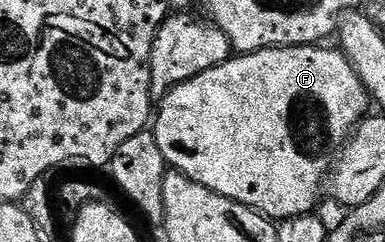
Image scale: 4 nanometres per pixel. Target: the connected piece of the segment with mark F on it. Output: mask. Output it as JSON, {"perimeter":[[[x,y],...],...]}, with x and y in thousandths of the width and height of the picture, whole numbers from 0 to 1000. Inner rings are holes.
{"perimeter":[[[839,182],[712,190],[704,207],[670,207],[655,223],[603,231],[571,273],[522,298],[509,322],[496,322],[488,339],[449,360],[410,426],[408,467],[397,488],[397,550],[408,579],[408,612],[418,612],[418,645],[434,665],[436,690],[462,702],[481,731],[501,740],[512,760],[522,760],[595,826],[649,851],[655,868],[670,868],[675,884],[688,884],[706,909],[810,880],[821,864],[818,847],[829,835],[829,764],[836,752],[842,764],[844,740],[857,723],[875,624],[899,603],[922,525],[943,500],[956,467],[953,421],[958,438],[953,368],[912,273],[906,244],[883,202],[847,207],[844,194],[847,186]]]}

